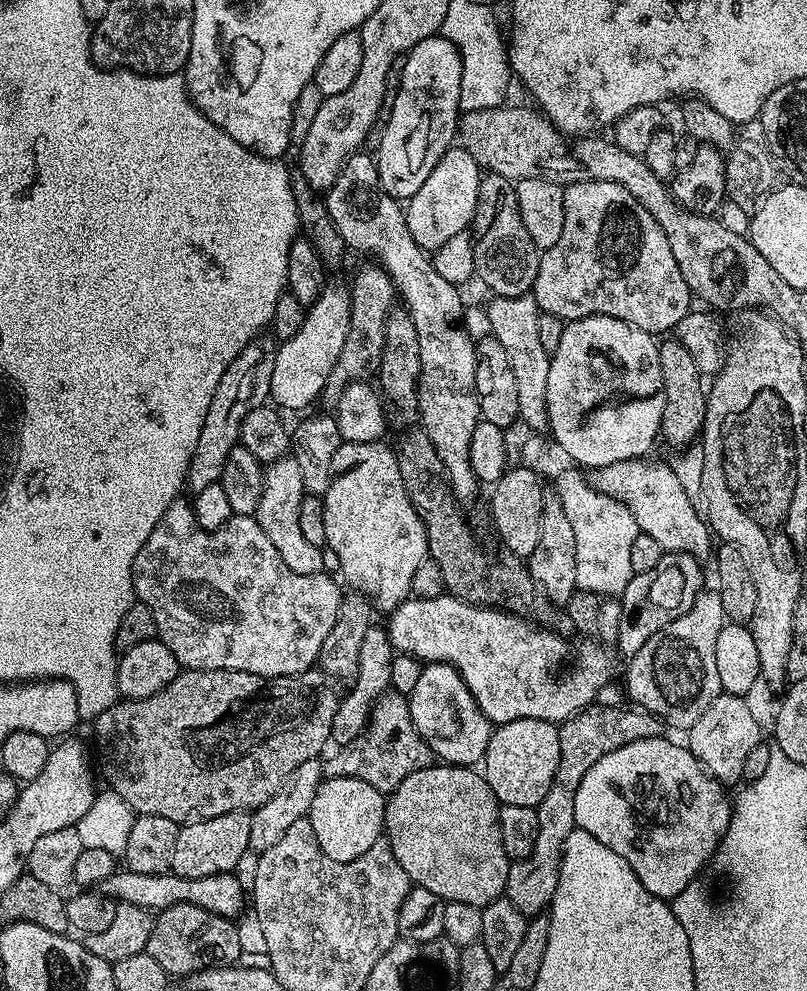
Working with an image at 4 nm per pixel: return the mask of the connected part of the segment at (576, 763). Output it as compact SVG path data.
M593 703L581 712L571 716L559 725L560 757L558 770L554 774L554 782L550 782L550 790L546 790L546 798L534 809L536 823L536 845L525 860L509 863L508 877L504 887L504 896L522 914L529 918L541 915L551 905L562 859L562 837L575 825L574 794L578 794L578 786L582 786L582 778L586 778L586 770L598 762L598 758L606 758L614 750L626 746L630 742L638 742L646 738L664 736L666 725L652 712L637 710L635 707L611 708L608 704Z

